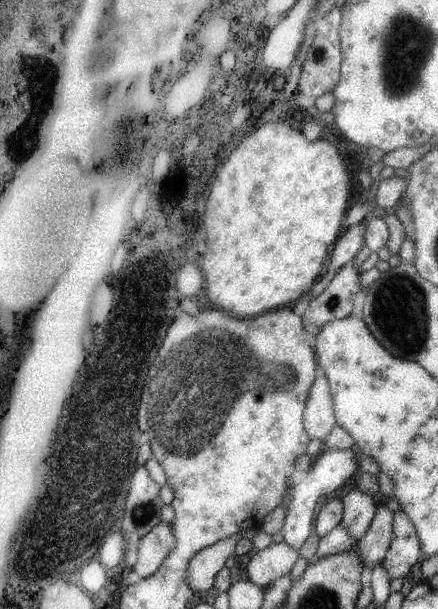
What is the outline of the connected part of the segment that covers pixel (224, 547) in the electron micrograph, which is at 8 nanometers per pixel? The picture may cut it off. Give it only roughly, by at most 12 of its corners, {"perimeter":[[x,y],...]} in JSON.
{"perimeter":[[230,535],[190,557],[184,578],[192,593],[211,589],[233,555]]}

